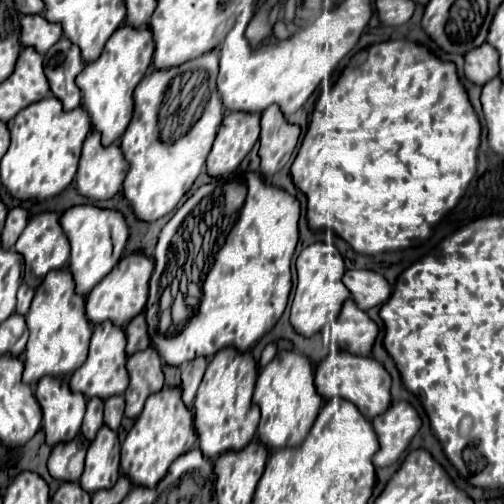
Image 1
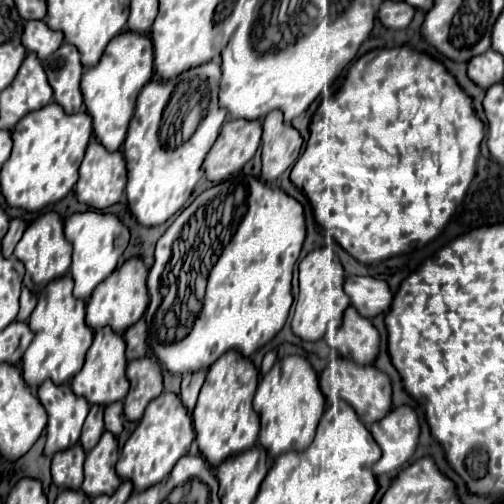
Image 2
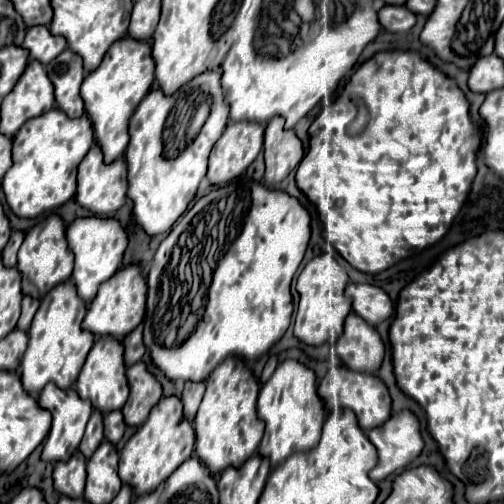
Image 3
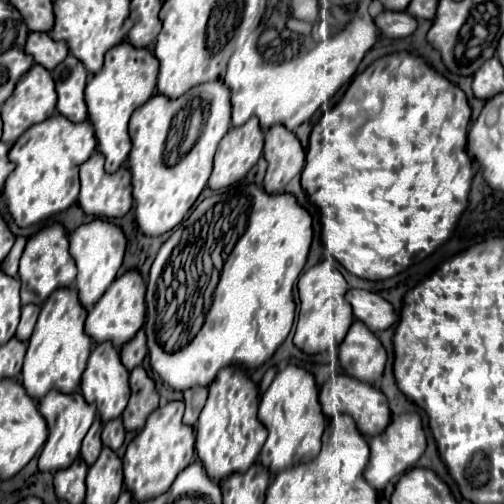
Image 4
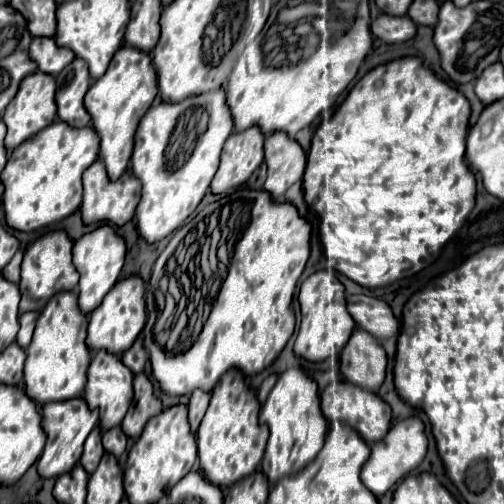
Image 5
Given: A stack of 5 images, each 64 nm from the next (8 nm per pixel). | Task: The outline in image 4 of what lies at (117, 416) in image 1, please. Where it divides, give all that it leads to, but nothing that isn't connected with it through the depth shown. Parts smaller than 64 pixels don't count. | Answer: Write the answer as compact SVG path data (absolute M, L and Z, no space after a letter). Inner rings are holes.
M116 418L116 420L110 420L104 424L104 430L102 430L102 444L112 448L114 452L120 450L120 446L124 444L124 426L122 426L122 420Z

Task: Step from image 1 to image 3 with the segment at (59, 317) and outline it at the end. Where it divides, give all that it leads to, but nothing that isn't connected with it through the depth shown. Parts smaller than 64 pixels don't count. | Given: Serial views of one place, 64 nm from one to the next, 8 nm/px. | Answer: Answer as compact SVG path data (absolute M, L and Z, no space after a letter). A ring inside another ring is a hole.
M70 280L58 284L42 298L32 328L28 332L30 340L20 366L20 378L28 394L40 394L48 382L54 382L58 388L64 390L68 390L76 382L76 376L80 374L80 368L84 366L84 360L94 344L94 336L82 330L84 316L86 304L78 298L76 286Z

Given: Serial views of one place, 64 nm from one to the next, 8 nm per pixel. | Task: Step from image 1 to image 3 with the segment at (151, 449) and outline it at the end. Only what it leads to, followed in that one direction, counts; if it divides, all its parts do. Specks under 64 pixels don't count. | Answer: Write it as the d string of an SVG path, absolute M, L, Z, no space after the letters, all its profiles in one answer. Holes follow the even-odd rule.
M176 396L162 398L150 412L148 420L138 428L138 432L126 442L120 454L120 478L128 484L136 496L154 492L168 476L186 462L194 452L194 428L190 422L182 420L182 402Z

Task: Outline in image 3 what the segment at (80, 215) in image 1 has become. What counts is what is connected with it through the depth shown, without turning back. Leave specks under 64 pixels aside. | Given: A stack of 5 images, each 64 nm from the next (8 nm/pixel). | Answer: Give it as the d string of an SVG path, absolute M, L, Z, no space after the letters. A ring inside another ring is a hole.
M90 216L90 218L78 218L76 222L72 222L66 230L66 240L68 240L68 248L72 250L72 254L76 258L72 280L78 288L78 296L86 304L90 304L96 298L100 284L104 284L106 280L110 280L116 274L116 270L122 262L122 254L128 244L128 236L118 220Z

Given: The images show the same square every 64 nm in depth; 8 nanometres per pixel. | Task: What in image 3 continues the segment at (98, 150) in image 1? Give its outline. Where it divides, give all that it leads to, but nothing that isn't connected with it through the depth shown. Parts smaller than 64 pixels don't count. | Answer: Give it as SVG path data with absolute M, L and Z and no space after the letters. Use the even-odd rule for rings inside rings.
M94 144L78 168L76 202L96 216L104 216L104 214L120 210L126 204L126 190L128 190L128 178L126 176L128 176L126 162L120 158L112 164L104 164L104 154L102 154L100 146Z

